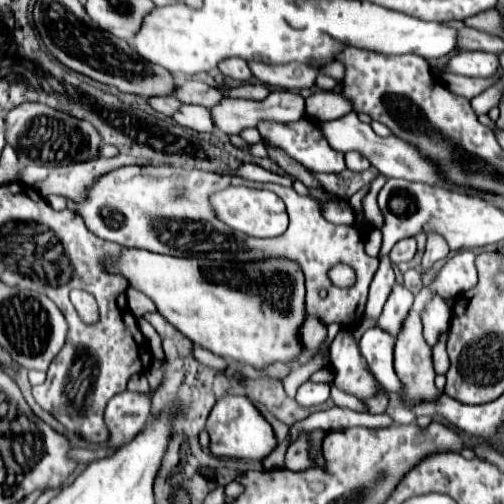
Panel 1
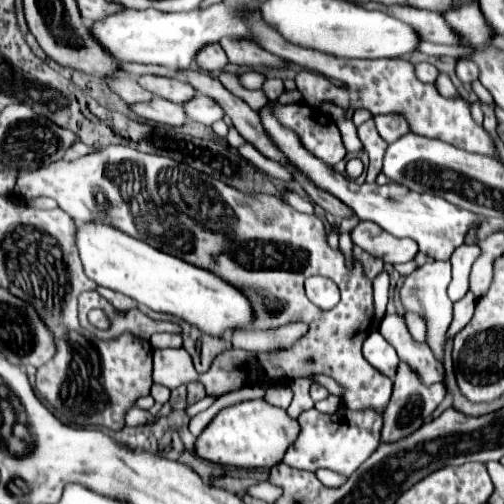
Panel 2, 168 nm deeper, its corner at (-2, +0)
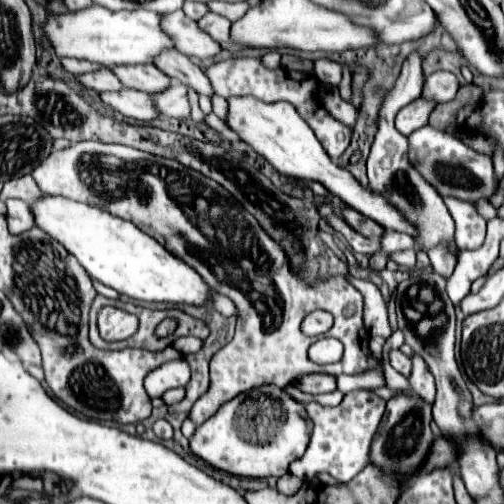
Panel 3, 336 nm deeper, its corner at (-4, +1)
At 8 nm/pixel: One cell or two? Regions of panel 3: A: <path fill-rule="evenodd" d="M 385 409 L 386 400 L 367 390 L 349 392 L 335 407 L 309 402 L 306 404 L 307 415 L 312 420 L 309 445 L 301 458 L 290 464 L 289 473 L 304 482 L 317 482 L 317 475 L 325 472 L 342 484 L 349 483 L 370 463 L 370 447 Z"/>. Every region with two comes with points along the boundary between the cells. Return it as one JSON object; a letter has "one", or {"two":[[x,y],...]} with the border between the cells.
{"A":"one"}

